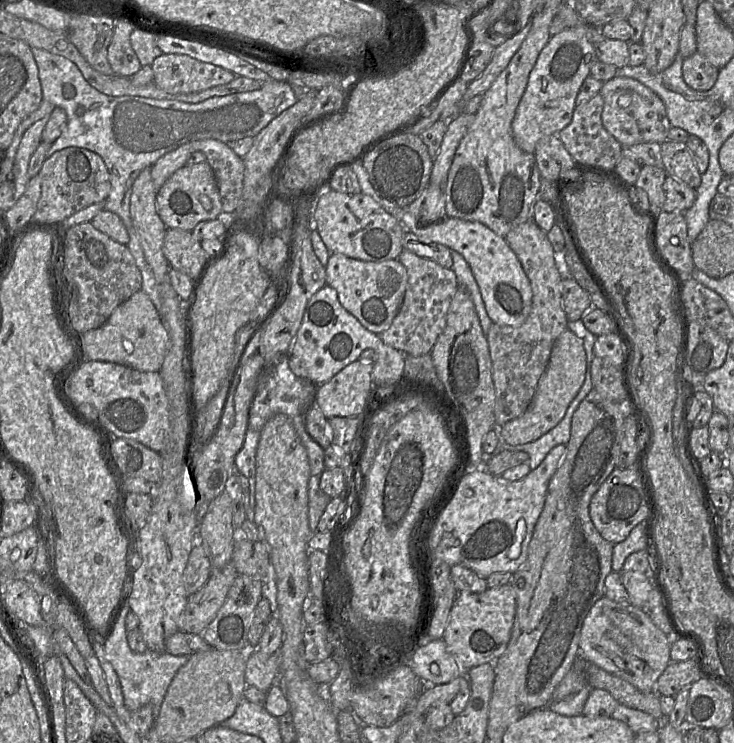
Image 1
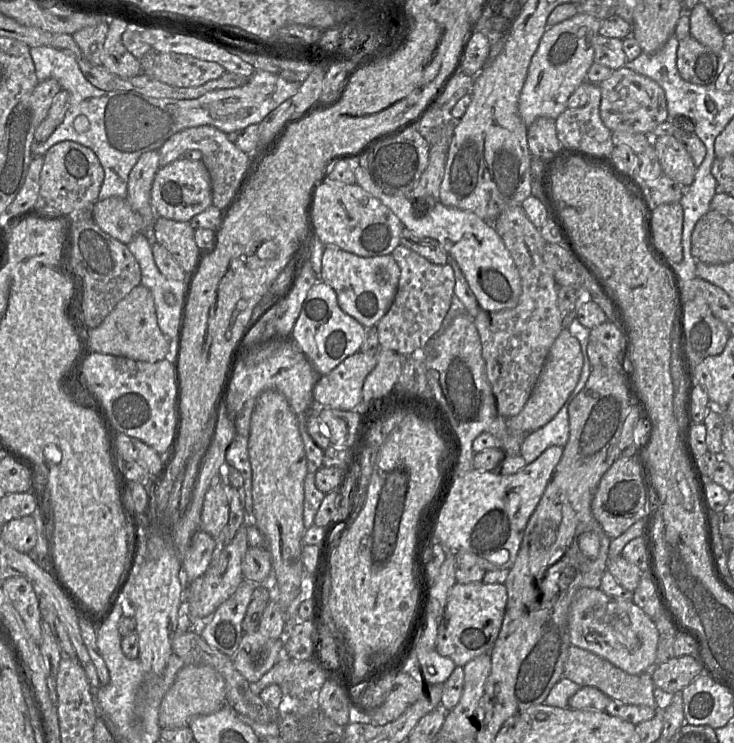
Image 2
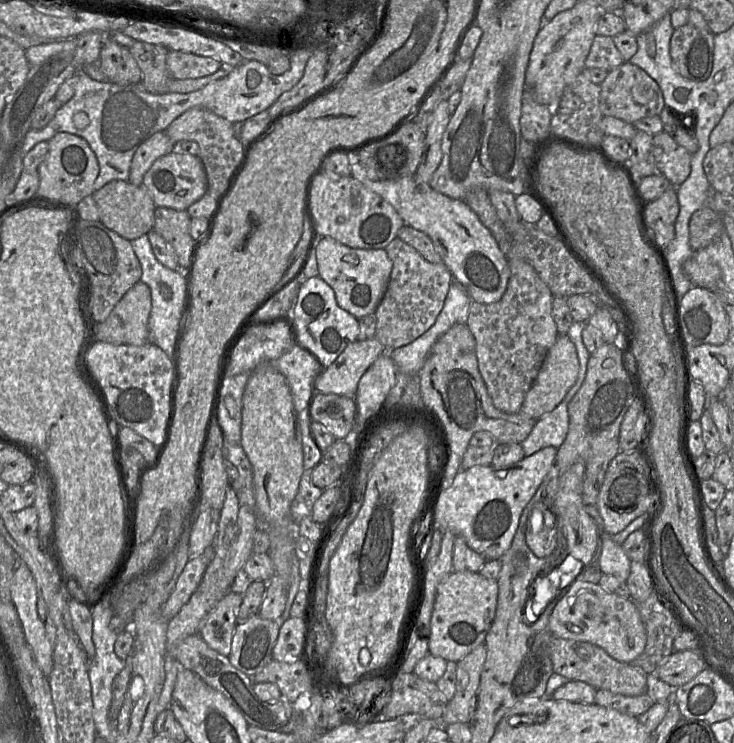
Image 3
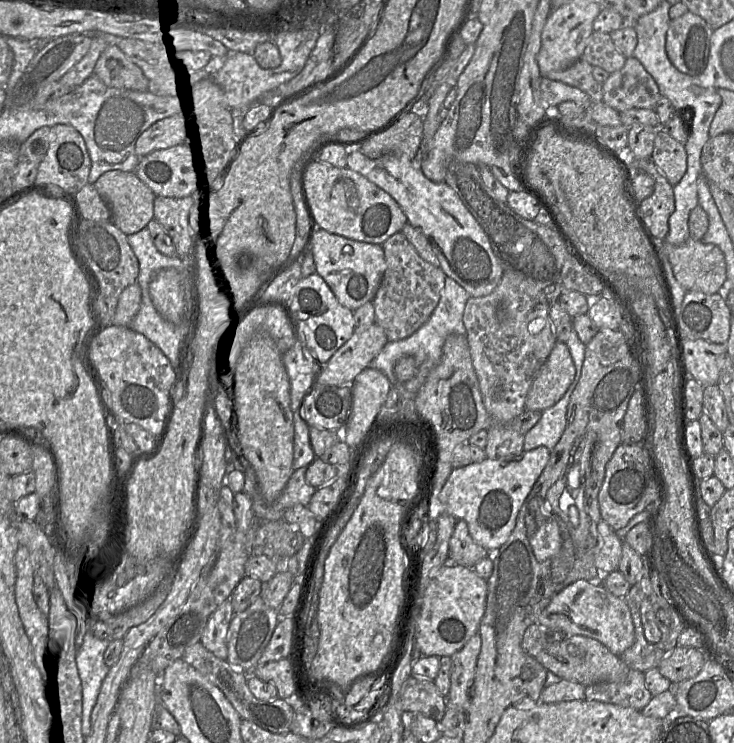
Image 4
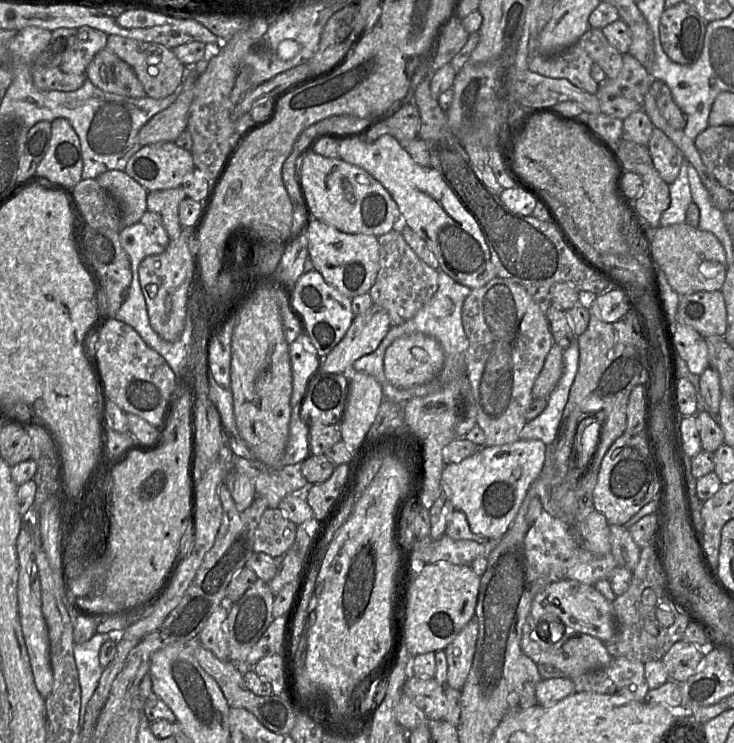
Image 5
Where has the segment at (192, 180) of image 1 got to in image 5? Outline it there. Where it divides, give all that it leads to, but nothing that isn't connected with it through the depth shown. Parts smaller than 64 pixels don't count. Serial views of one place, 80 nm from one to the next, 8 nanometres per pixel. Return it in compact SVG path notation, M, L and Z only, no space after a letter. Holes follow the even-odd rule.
M158 142L141 147L128 160L124 171L150 192L180 187L184 177L194 168L190 151L180 148L175 142Z

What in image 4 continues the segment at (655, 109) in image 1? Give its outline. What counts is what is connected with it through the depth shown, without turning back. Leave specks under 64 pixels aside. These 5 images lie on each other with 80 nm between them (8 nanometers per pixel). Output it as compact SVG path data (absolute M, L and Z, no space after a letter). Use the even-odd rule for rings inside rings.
M634 56L602 84L602 101L617 112L629 109L654 110L662 96L653 77Z

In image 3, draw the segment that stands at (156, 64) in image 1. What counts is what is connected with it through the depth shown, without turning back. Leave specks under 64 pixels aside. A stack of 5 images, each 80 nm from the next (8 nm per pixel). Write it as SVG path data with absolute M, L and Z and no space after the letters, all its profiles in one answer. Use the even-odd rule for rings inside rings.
M169 51L166 66L173 79L200 78L215 73L221 63L214 58L182 51Z

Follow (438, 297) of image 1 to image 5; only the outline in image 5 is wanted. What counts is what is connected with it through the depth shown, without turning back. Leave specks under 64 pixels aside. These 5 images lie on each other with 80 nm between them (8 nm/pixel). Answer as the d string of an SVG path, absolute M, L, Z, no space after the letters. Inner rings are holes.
M398 230L378 237L379 271L369 294L373 304L382 307L389 315L391 327L413 318L427 304L438 289L438 271L422 261L406 243Z

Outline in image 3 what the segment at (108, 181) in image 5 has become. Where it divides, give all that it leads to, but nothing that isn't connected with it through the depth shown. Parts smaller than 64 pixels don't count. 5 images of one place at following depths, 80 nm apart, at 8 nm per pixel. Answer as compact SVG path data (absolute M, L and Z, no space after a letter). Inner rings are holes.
M113 180L93 193L93 198L100 213L100 221L121 237L132 241L148 234L154 227L154 212L156 206L149 192L143 186L135 186L129 181Z

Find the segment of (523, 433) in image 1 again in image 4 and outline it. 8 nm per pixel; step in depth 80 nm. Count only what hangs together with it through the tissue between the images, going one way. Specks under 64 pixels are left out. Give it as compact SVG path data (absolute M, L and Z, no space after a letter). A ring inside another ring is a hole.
M557 341L536 375L525 401L525 410L543 411L556 404L573 382L576 369L566 343Z

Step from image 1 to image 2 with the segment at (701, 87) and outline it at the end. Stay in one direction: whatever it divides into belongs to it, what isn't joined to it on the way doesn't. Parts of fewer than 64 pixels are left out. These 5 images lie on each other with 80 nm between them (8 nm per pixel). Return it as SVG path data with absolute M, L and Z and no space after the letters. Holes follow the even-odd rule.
M691 35L679 40L676 65L685 81L702 86L710 84L716 78L717 64L717 55Z

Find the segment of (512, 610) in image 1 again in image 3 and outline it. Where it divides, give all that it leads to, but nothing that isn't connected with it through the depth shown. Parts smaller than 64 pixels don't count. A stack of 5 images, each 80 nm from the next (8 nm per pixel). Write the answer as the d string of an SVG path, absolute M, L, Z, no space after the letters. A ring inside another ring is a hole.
M452 571L438 587L430 620L428 652L458 662L475 647L485 643L496 614L498 583L479 572Z

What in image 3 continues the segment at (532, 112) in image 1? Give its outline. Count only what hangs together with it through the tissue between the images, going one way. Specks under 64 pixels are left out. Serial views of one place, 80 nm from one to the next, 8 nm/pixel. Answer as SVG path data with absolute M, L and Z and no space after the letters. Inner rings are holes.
M578 1L571 9L558 13L538 32L529 56L525 73L525 89L541 105L559 104L564 91L586 68L585 60L602 14L595 4Z

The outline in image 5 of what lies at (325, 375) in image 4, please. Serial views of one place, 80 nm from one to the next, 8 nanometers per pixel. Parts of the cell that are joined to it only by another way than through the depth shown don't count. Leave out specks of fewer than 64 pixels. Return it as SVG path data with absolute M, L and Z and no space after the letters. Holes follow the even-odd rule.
M373 304L367 311L354 316L351 326L341 341L325 356L321 357L320 370L327 373L350 374L354 362L360 357L374 352L391 328L388 313Z

